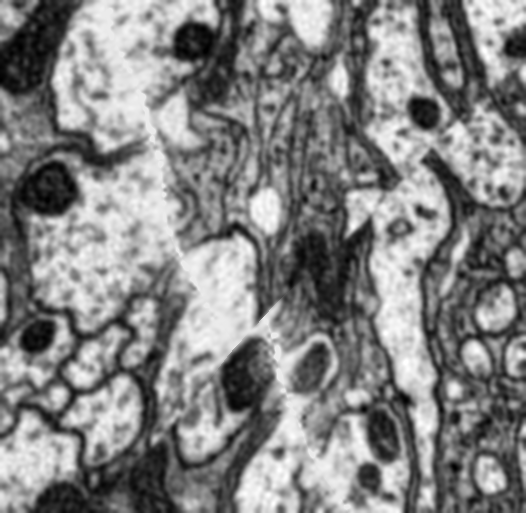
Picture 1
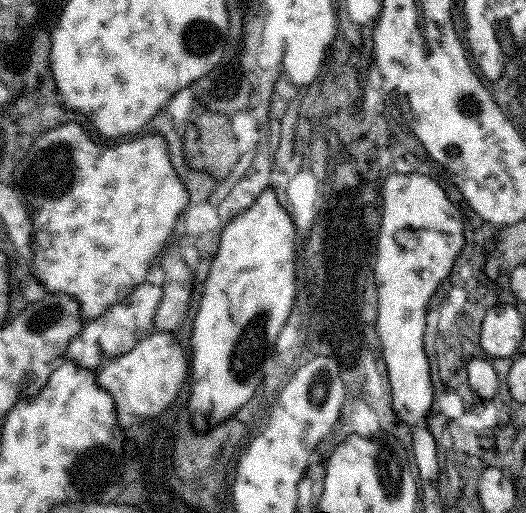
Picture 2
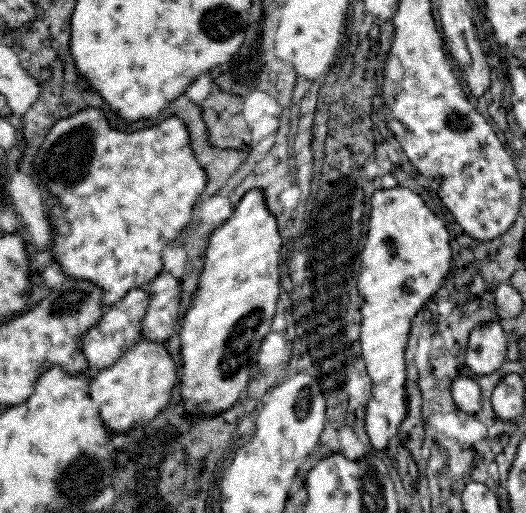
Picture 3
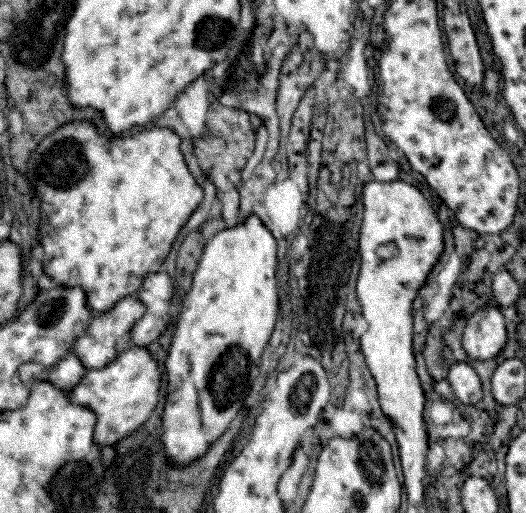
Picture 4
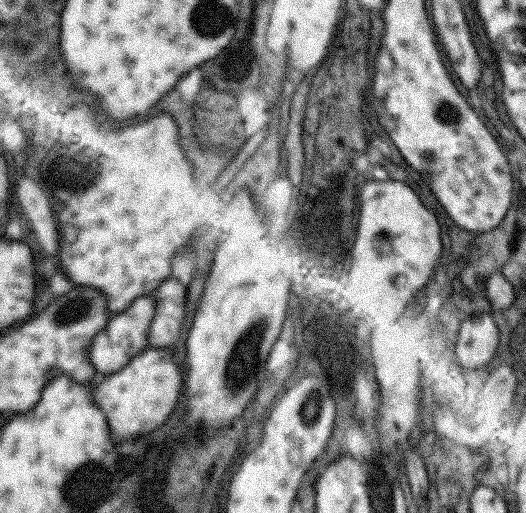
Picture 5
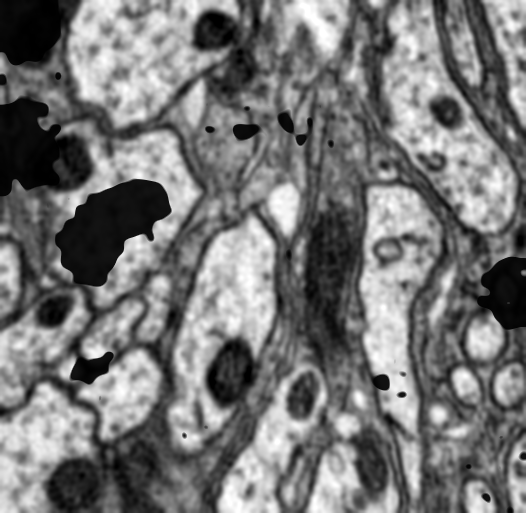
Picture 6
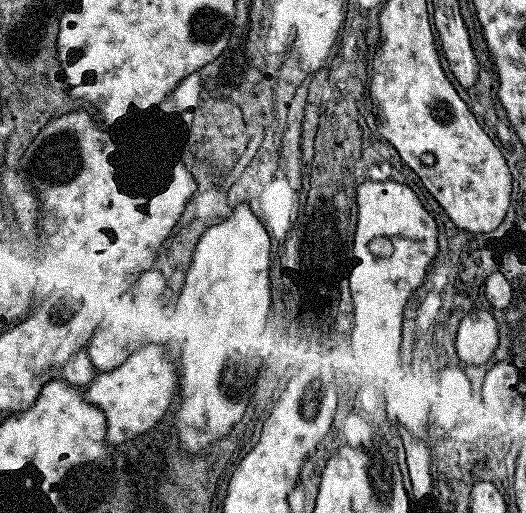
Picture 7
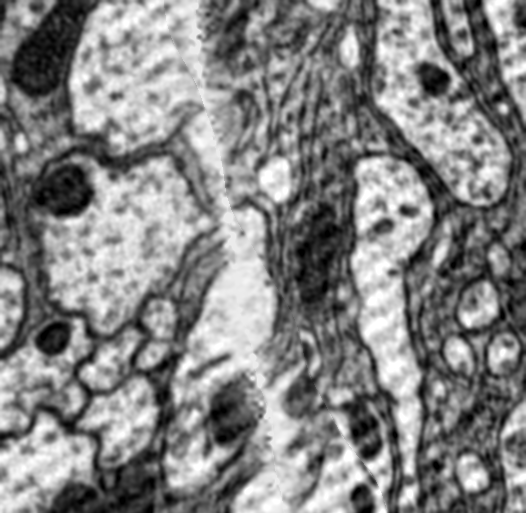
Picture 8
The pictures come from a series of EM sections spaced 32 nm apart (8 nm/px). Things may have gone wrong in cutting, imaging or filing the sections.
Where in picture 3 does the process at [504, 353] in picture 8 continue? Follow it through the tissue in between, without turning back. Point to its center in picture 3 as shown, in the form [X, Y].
[508, 398]

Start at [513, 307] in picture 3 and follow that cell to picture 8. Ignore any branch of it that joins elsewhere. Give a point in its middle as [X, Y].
[499, 259]

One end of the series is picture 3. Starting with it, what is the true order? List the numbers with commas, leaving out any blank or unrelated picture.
3, 5, 2, 7, 6, 4, 1, 8

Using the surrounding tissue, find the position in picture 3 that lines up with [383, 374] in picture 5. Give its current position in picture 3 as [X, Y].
[374, 369]

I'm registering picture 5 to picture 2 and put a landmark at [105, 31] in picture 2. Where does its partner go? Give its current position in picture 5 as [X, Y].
[113, 13]

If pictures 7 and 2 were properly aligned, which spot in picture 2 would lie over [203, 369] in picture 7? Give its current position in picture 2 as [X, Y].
[210, 356]

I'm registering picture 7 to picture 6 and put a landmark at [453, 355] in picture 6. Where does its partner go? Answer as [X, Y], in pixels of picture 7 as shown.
[444, 353]

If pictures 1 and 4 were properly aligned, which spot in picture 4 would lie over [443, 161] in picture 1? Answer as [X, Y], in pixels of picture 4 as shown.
[432, 184]

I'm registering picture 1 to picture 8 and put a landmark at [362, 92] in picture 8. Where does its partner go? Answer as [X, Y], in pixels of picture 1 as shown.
[351, 123]

